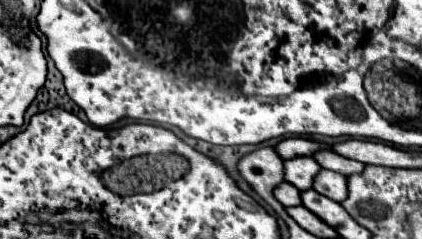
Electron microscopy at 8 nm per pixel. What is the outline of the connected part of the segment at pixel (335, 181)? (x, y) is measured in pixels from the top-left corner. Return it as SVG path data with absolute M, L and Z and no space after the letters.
M321 169L319 175L315 177L313 189L323 193L329 199L341 203L347 197L347 177L341 175L341 173L329 173L329 171Z

